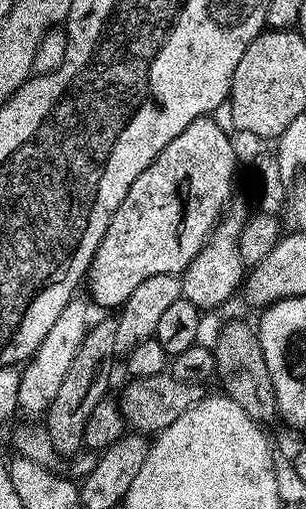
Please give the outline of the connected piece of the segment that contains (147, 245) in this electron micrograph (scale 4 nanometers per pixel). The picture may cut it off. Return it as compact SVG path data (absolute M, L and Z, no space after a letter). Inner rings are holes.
M205 117L195 119L130 185L130 193L118 205L102 241L92 258L86 276L87 294L91 302L100 307L113 307L119 309L124 302L146 281L146 277L159 275L183 276L185 269L194 261L194 257L204 247L212 235L212 230L220 222L229 206L228 198L232 195L232 182L236 179L236 151L228 140L228 135L215 123L215 118Z

